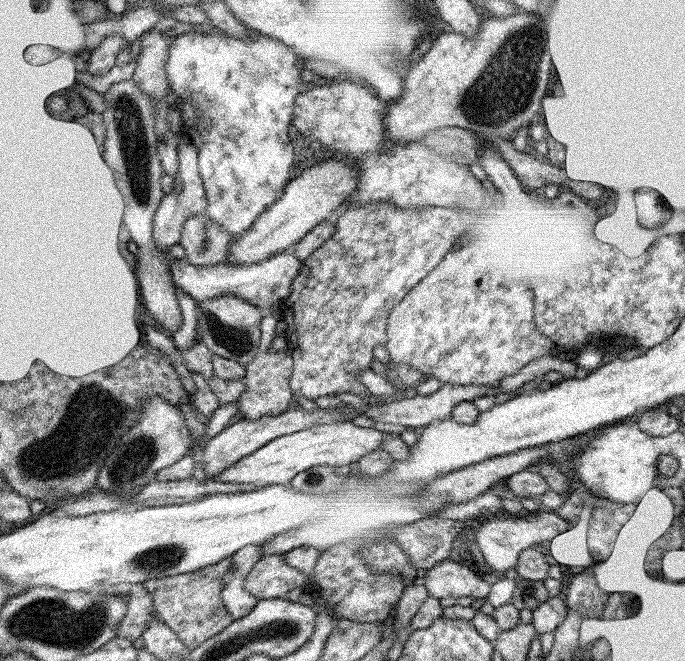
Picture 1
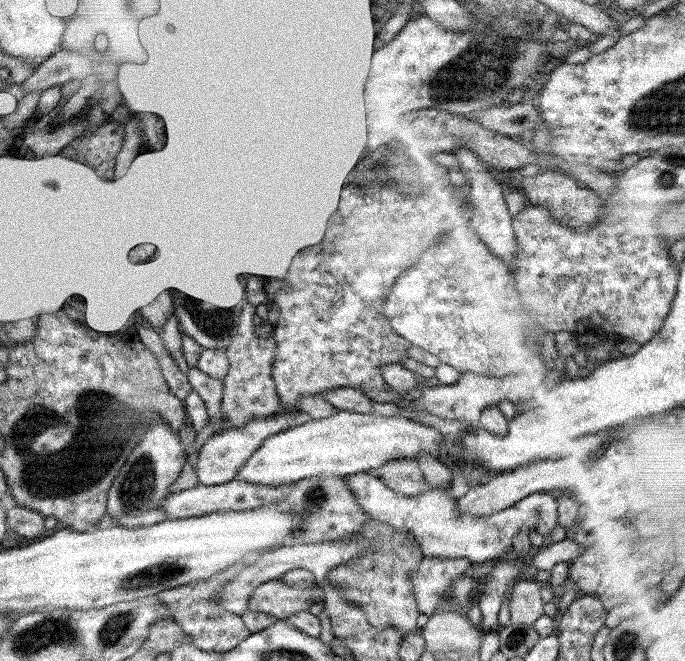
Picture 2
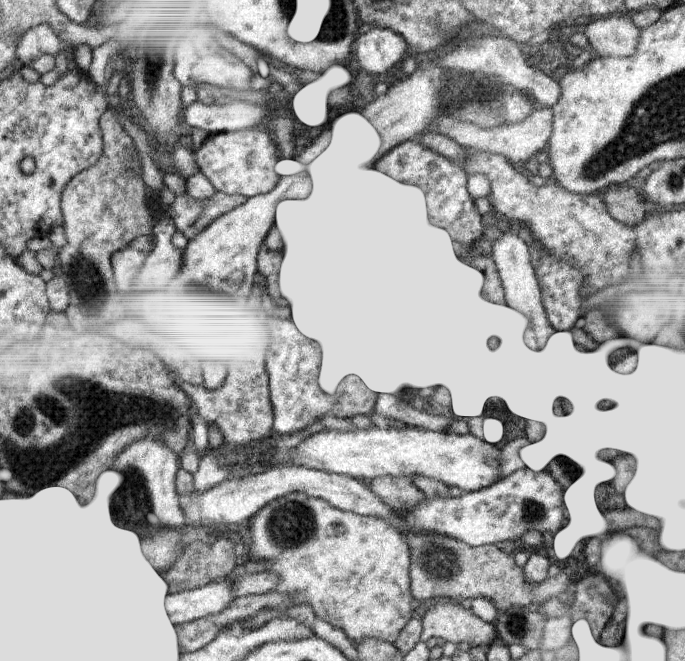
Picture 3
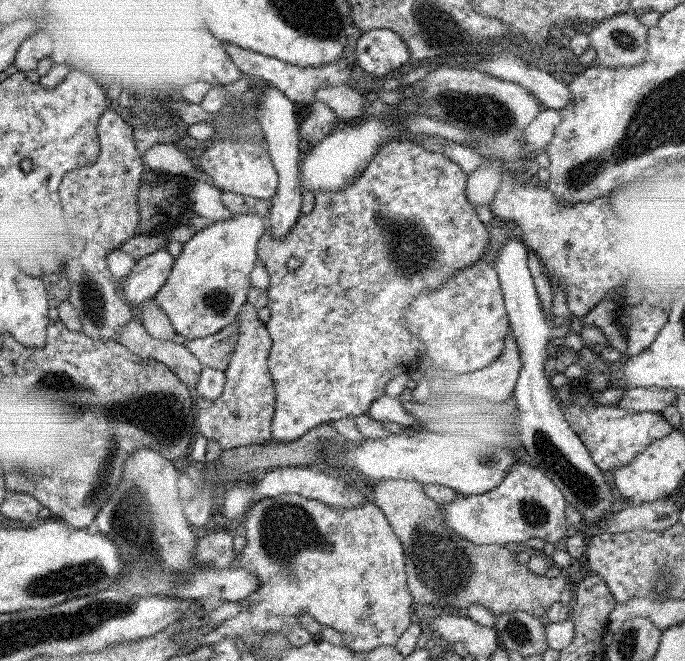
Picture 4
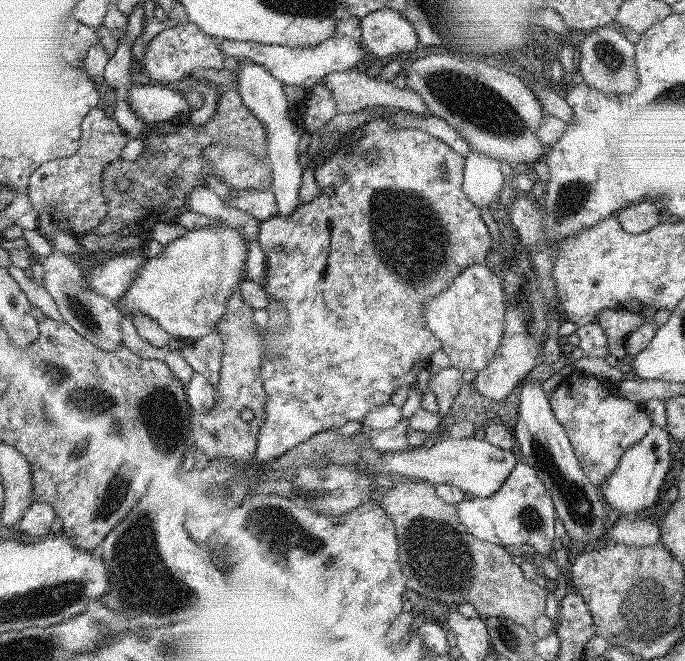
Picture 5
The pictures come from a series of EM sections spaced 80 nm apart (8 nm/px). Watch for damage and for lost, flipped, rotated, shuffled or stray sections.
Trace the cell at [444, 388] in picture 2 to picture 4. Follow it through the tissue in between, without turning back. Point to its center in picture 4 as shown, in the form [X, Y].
[498, 383]

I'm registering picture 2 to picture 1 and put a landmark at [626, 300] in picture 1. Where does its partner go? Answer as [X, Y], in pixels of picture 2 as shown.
[614, 285]

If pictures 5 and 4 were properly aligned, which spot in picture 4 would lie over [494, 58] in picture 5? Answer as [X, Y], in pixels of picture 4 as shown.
[495, 66]

